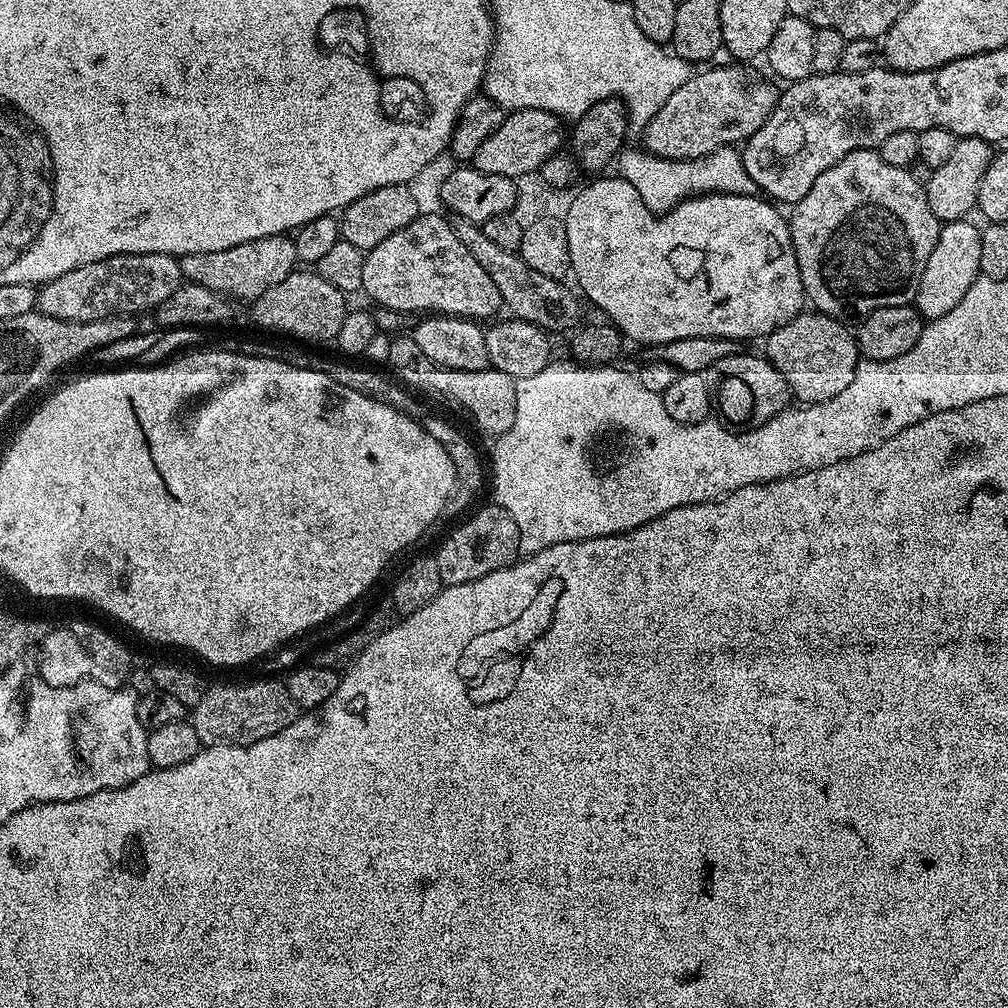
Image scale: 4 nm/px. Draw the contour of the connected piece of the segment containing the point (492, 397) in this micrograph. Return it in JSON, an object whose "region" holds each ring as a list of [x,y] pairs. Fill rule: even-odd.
{"region":[[[400,334],[393,339],[386,364],[387,367],[392,367],[391,375],[397,381],[403,382],[413,389],[433,388],[434,391],[441,392],[442,395],[449,396],[452,400],[457,400],[472,415],[473,422],[486,435],[492,436],[491,438],[505,436],[510,430],[510,426],[514,426],[516,381],[510,374],[502,374],[497,368],[491,366],[473,372],[443,368],[430,362],[430,358],[426,358],[426,354],[422,354],[418,342],[414,342],[411,335],[408,334]]]}

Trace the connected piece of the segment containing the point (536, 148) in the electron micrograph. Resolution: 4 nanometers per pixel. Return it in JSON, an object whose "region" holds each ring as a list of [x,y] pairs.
{"region":[[[518,108],[509,111],[504,117],[502,126],[478,146],[478,154],[470,162],[471,167],[482,170],[486,174],[502,174],[513,178],[539,173],[542,162],[550,158],[555,152],[561,151],[566,140],[566,132],[562,129],[560,117],[550,114],[546,110],[530,110]]]}

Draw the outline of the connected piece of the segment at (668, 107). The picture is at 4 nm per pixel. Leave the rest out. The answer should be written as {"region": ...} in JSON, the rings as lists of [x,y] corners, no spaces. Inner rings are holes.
{"region":[[[732,66],[736,68],[708,68],[705,72],[697,71],[686,82],[682,82],[682,86],[678,86],[678,90],[674,90],[674,94],[670,94],[670,98],[666,98],[664,105],[658,110],[658,114],[654,114],[644,125],[644,144],[653,156],[660,156],[663,160],[697,160],[703,156],[709,156],[712,152],[717,152],[719,148],[727,148],[729,146],[739,145],[741,142],[747,142],[756,131],[764,125],[770,118],[770,114],[776,109],[778,103],[778,88],[772,84],[767,84],[764,80],[751,80],[748,77],[747,67]]]}

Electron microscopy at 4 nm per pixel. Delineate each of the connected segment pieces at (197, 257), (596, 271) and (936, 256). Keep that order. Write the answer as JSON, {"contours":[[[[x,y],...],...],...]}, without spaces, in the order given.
{"contours":[[[[288,234],[242,242],[238,246],[230,246],[230,250],[181,256],[179,262],[181,277],[187,283],[206,286],[208,290],[216,291],[218,295],[236,302],[257,300],[263,292],[270,290],[270,286],[278,286],[278,282],[285,280],[298,268],[296,242]]],[[[608,175],[589,179],[592,181],[573,198],[572,205],[568,208],[568,216],[563,217],[563,222],[566,226],[566,242],[570,242],[571,275],[580,279],[579,291],[583,299],[587,303],[589,300],[590,303],[597,304],[608,315],[605,317],[615,324],[617,330],[623,332],[631,343],[633,340],[634,343],[640,344],[639,346],[655,346],[674,342],[678,338],[698,338],[699,336],[717,336],[727,340],[747,342],[755,336],[766,338],[774,330],[786,326],[786,322],[790,322],[795,316],[805,311],[806,297],[798,270],[798,258],[794,254],[794,242],[788,229],[785,213],[780,213],[781,209],[775,203],[756,194],[743,196],[733,192],[714,192],[691,196],[670,211],[657,214],[648,209],[646,202],[642,202],[638,190],[634,190],[634,186],[630,186],[630,182],[626,182],[623,176]]],[[[971,219],[950,220],[941,227],[938,242],[934,242],[934,250],[930,250],[930,258],[926,262],[926,270],[922,270],[922,282],[918,282],[918,294],[914,307],[925,321],[942,318],[962,302],[966,290],[974,286],[982,273],[982,238],[981,229],[971,224]]]]}

